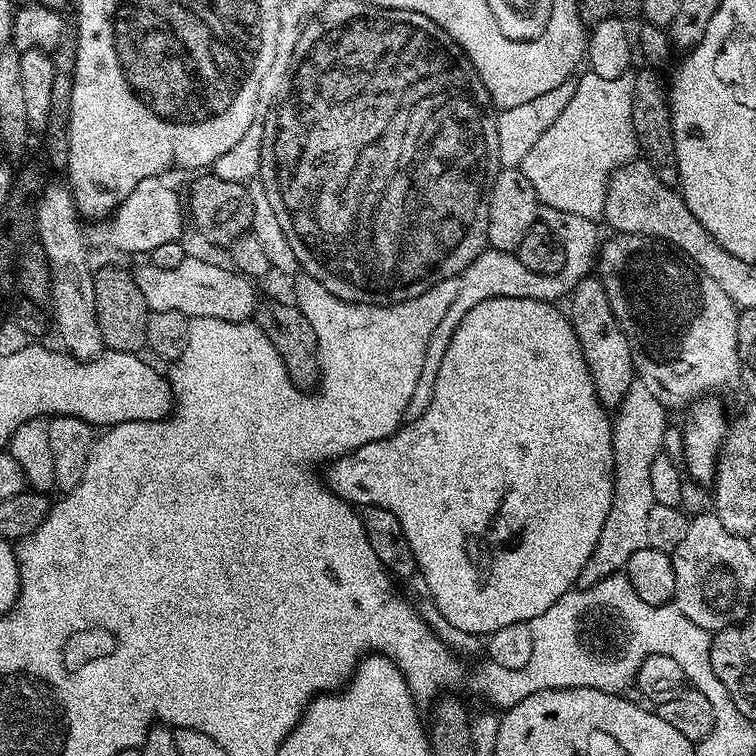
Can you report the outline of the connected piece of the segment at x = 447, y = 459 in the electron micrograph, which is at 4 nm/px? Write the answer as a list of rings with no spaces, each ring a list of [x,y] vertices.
[[[495,296],[486,302],[478,302],[478,306],[471,308],[462,322],[458,322],[450,338],[450,346],[446,346],[446,354],[442,354],[442,366],[438,366],[426,414],[407,421],[385,440],[370,442],[346,456],[339,456],[326,468],[326,487],[329,492],[335,492],[353,506],[382,506],[390,510],[398,522],[402,522],[406,542],[410,542],[410,550],[414,550],[419,579],[424,579],[432,595],[431,603],[442,614],[442,618],[450,622],[450,626],[477,638],[487,637],[494,630],[502,630],[502,626],[514,626],[514,622],[529,623],[538,618],[538,614],[546,614],[546,610],[550,610],[550,606],[554,606],[562,594],[572,591],[576,587],[578,574],[582,574],[582,566],[586,566],[590,554],[594,554],[594,546],[610,514],[616,481],[612,449],[614,420],[594,390],[592,375],[586,366],[582,346],[578,346],[571,322],[561,309],[559,312],[556,308],[559,307],[555,303],[530,298]]]

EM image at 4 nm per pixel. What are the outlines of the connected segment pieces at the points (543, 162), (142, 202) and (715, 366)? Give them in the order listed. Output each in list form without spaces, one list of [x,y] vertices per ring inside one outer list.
[[[585,74],[576,80],[574,98],[566,102],[566,110],[534,142],[519,169],[526,174],[530,186],[534,186],[534,194],[543,207],[599,221],[604,215],[609,176],[637,152],[632,121],[632,76],[598,78]]]
[[[164,176],[142,178],[142,182],[138,182],[134,190],[130,190],[130,194],[107,221],[110,247],[117,248],[120,252],[151,254],[154,246],[163,246],[166,242],[174,242],[183,237],[186,208],[182,203],[181,193],[179,196],[166,181]]]
[[[612,234],[601,243],[598,249],[598,259],[594,265],[595,271],[598,273],[598,279],[602,282],[602,286],[606,290],[606,298],[610,298],[610,310],[614,310],[614,318],[618,318],[618,322],[622,326],[622,330],[626,334],[626,338],[632,347],[632,367],[635,375],[642,381],[652,393],[654,398],[658,398],[658,402],[662,402],[665,409],[672,408],[687,409],[697,398],[707,397],[709,394],[720,394],[723,388],[728,388],[731,384],[734,386],[740,384],[740,359],[738,358],[738,326],[737,318],[739,309],[734,304],[729,295],[722,290],[722,286],[714,281],[714,278],[706,274],[704,270],[699,268],[695,262],[689,260],[682,252],[677,252],[675,248],[659,241],[653,240],[650,236],[639,236],[638,234]]]

